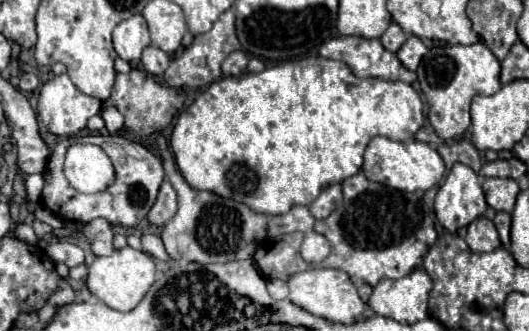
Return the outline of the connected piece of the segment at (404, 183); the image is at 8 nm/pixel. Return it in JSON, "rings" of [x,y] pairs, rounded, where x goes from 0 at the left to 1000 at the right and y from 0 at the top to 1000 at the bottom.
{"rings":[[[709,414],[701,420],[690,456],[686,523],[694,529],[694,541],[724,553],[732,565],[747,565],[754,577],[788,577],[788,571],[807,577],[819,559],[826,559],[841,529],[841,492],[811,432],[800,432],[800,426],[766,432],[766,426],[743,426],[732,414]]]}

